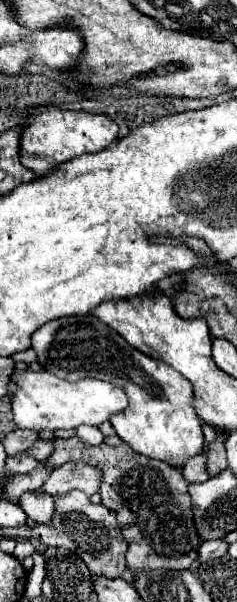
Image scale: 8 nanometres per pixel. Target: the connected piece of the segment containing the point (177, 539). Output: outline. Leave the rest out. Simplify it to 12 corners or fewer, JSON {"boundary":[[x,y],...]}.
{"boundary":[[56,438],[52,466],[102,468],[130,574],[190,568],[188,482],[128,444]]}

